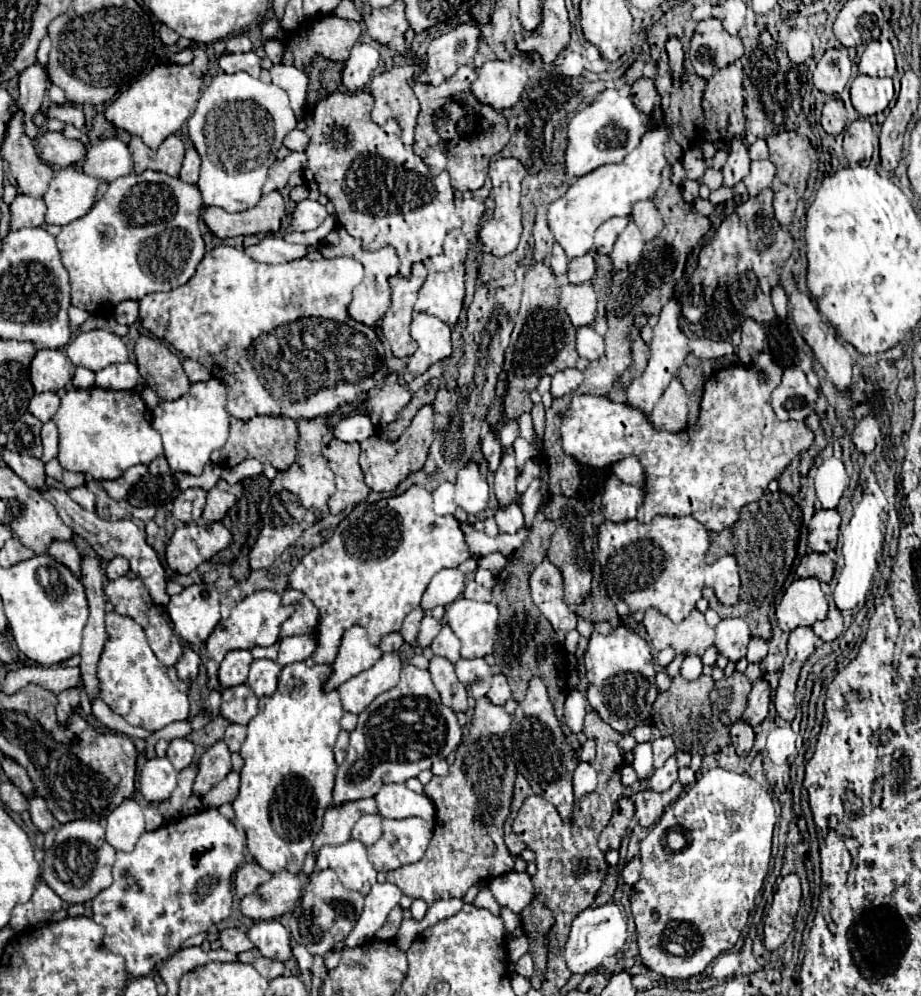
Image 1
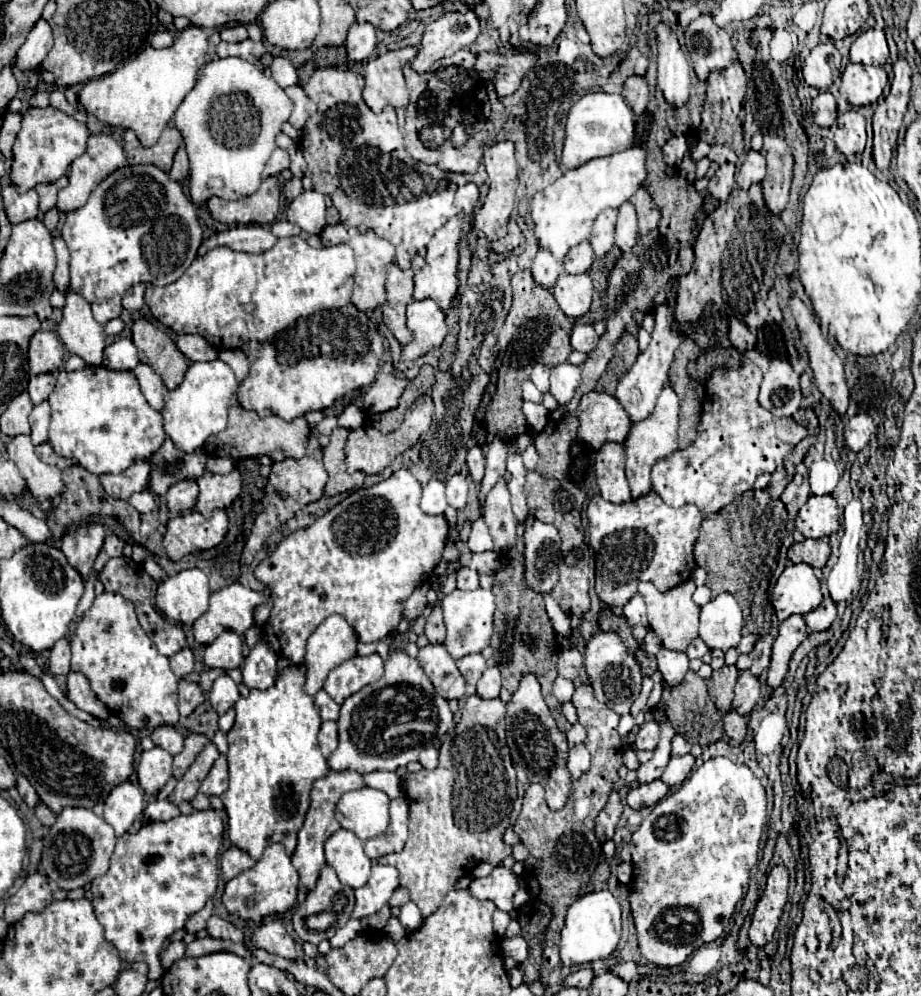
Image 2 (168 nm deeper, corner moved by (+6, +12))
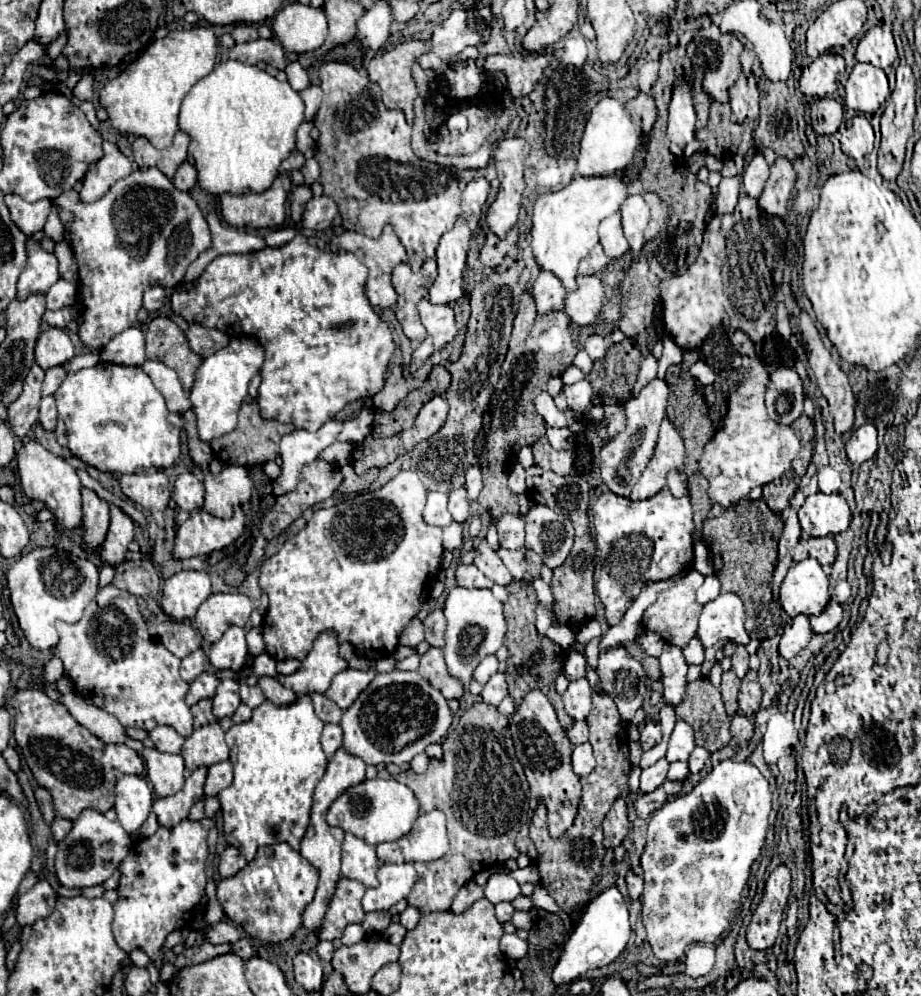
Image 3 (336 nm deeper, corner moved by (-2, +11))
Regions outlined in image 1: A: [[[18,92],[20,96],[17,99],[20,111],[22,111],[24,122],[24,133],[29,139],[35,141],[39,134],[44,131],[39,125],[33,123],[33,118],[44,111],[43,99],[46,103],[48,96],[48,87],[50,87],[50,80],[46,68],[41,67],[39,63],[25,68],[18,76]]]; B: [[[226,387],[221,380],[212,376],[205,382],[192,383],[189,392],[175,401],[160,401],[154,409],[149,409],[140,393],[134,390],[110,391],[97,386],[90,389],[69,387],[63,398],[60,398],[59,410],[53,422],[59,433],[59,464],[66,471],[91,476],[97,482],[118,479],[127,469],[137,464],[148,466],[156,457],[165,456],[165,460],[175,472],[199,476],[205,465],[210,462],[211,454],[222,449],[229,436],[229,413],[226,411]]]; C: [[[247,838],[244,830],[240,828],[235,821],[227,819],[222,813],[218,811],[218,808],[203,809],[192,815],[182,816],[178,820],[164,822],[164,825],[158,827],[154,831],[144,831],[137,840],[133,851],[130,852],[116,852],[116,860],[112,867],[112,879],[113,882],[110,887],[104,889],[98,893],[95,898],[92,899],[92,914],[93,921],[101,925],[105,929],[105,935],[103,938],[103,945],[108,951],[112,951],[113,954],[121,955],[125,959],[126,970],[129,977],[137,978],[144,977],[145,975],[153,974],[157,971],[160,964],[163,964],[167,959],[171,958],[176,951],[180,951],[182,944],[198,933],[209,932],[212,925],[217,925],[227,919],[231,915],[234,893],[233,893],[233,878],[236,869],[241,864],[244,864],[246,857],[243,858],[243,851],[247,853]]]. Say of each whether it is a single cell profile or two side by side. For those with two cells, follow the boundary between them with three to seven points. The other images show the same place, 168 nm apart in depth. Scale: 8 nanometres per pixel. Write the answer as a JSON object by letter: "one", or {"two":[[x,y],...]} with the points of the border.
{"A":"one","B":{"two":[[152,410],[151,425],[161,438],[164,455]]},"C":"one"}

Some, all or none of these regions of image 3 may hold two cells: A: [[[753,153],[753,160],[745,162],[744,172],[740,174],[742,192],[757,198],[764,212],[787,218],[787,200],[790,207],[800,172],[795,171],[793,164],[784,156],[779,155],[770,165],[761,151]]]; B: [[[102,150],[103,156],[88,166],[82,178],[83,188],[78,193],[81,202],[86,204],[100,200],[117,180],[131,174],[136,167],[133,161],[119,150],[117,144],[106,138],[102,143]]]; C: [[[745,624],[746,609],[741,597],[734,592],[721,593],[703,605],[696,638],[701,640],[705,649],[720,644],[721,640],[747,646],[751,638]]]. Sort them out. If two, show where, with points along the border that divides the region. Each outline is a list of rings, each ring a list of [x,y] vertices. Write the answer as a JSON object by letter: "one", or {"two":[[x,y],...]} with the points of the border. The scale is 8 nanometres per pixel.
{"A":{"two":[[770,165],[768,178],[758,199]]},"B":"one","C":"one"}

